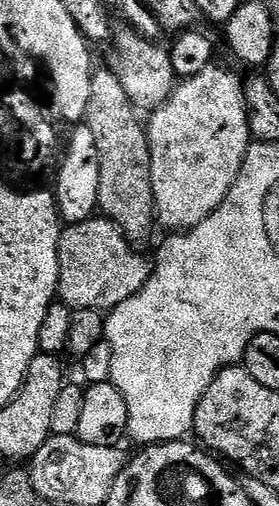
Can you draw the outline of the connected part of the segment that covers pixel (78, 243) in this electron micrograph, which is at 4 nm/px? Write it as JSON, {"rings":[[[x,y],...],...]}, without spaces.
{"rings":[[[93,216],[86,219],[82,223],[74,223],[72,225],[65,225],[60,232],[60,289],[58,291],[59,301],[66,303],[71,310],[99,310],[107,312],[115,308],[118,304],[122,304],[122,300],[130,300],[130,296],[134,296],[141,288],[148,283],[148,278],[152,275],[153,263],[148,262],[139,254],[137,247],[128,241],[128,237],[103,216]]]}

